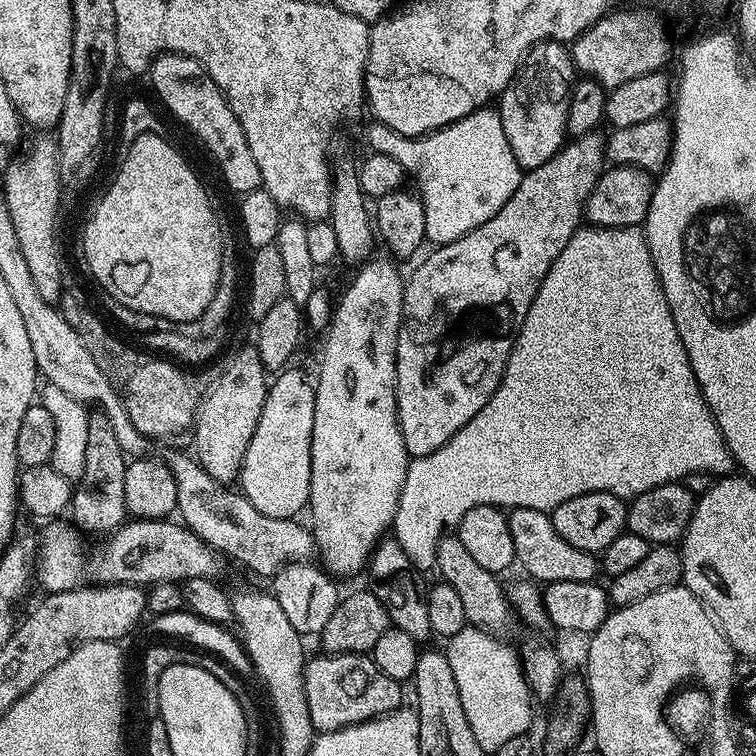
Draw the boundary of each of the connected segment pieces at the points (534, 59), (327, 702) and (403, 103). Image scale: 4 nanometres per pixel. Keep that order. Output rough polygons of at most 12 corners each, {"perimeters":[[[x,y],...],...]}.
{"perimeters":[[[540,41],[498,98],[521,169],[563,149],[571,51]],[[371,655],[311,657],[306,706],[317,733],[401,707],[401,681]],[[365,68],[373,117],[428,135],[485,105],[437,69]]]}

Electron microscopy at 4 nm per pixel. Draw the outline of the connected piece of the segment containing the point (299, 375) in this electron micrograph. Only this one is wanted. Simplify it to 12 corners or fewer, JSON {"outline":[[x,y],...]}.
{"outline":[[268,385],[238,488],[270,518],[308,503],[316,390]]}

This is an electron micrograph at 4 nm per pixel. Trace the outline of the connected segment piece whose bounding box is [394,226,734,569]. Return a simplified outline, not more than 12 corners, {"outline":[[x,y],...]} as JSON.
{"outline":[[578,228],[500,389],[404,475],[435,569],[492,504],[641,496],[732,452],[643,231]]}

